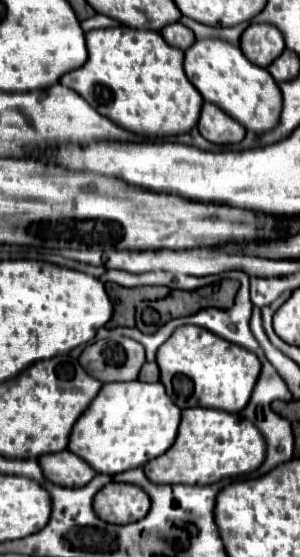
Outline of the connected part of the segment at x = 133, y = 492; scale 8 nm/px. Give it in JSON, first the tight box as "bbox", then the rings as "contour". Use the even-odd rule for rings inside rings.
{"bbox":[93,483,149,525],"contour":[[[107,483],[93,501],[95,513],[115,525],[127,525],[143,519],[149,513],[149,495],[131,483]]]}

